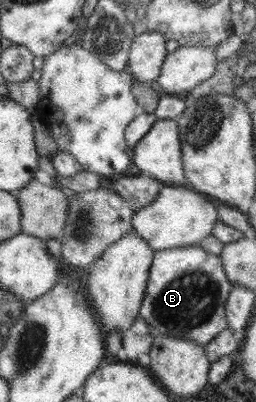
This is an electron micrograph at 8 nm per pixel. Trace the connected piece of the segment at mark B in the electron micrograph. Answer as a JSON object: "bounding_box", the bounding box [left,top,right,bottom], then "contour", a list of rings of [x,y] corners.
{"bounding_box":[139,245,233,347],"contour":[[[198,245],[154,251],[139,317],[157,328],[159,335],[191,340],[205,347],[228,327],[225,306],[233,284],[229,282],[219,255]]]}

